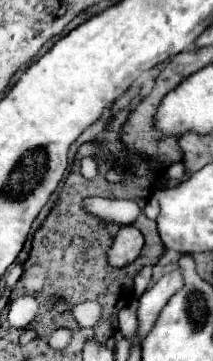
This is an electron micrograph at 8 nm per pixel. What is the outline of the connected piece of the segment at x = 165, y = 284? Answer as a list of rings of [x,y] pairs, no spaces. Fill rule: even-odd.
[[[176,268],[170,274],[166,274],[164,278],[160,278],[152,288],[148,288],[140,296],[138,320],[140,320],[140,336],[142,338],[150,332],[152,324],[156,322],[160,310],[166,306],[166,302],[170,300],[170,296],[174,296],[182,286],[184,286],[182,268]]]

